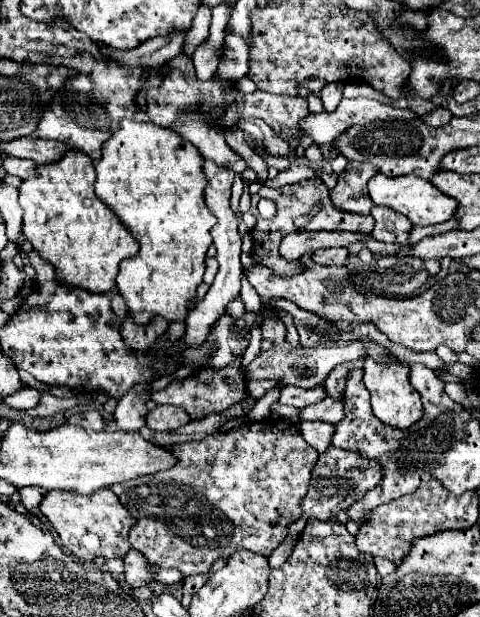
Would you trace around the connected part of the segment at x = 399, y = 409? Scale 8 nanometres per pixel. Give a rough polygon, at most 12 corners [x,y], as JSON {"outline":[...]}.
{"outline":[[366,358],[372,412],[390,428],[422,418],[420,394],[404,366]]}

